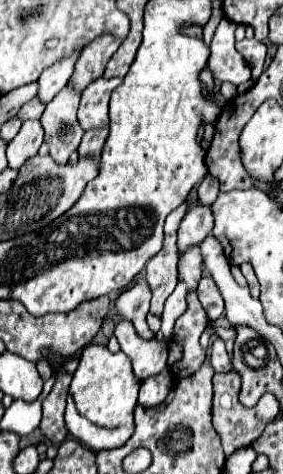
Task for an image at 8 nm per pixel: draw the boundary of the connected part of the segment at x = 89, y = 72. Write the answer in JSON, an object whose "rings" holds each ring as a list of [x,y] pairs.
{"rings":[[[99,36],[99,40],[87,44],[87,48],[83,48],[81,56],[75,62],[67,86],[71,86],[71,90],[75,88],[75,92],[83,92],[93,80],[103,74],[109,58],[115,54],[119,44],[119,40],[111,40],[109,36]]]}

